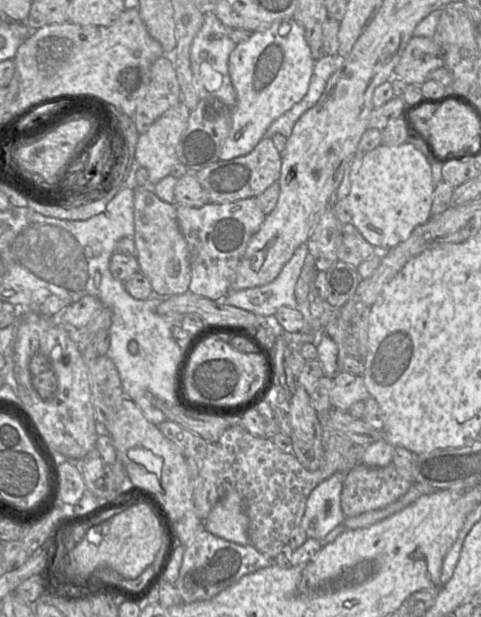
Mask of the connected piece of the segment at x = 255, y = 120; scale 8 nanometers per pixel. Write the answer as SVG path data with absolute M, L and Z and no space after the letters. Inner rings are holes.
M293 18L277 20L254 31L247 41L236 44L229 55L229 75L237 102L232 109L229 136L219 154L220 161L249 154L265 137L272 122L302 100L308 92L314 64L304 29Z

